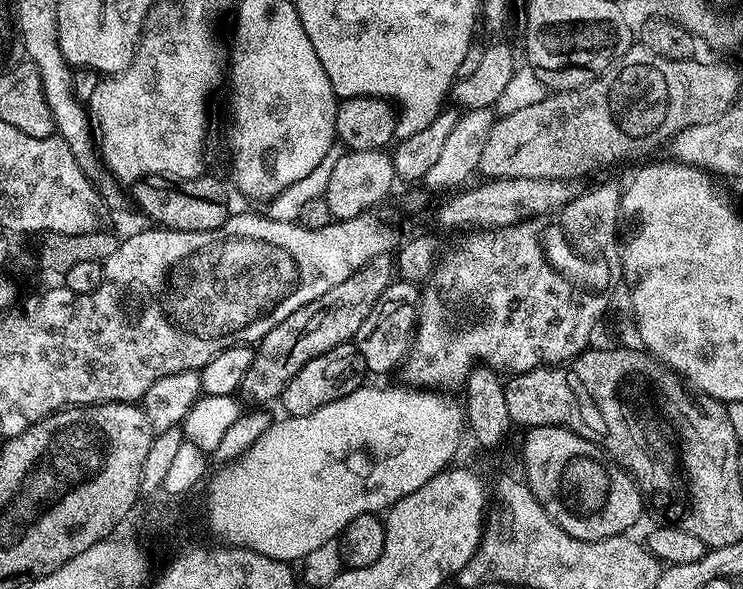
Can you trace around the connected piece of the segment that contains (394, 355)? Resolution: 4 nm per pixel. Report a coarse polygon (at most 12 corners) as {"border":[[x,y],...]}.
{"border":[[388,285],[354,343],[369,373],[405,359],[421,289]]}

